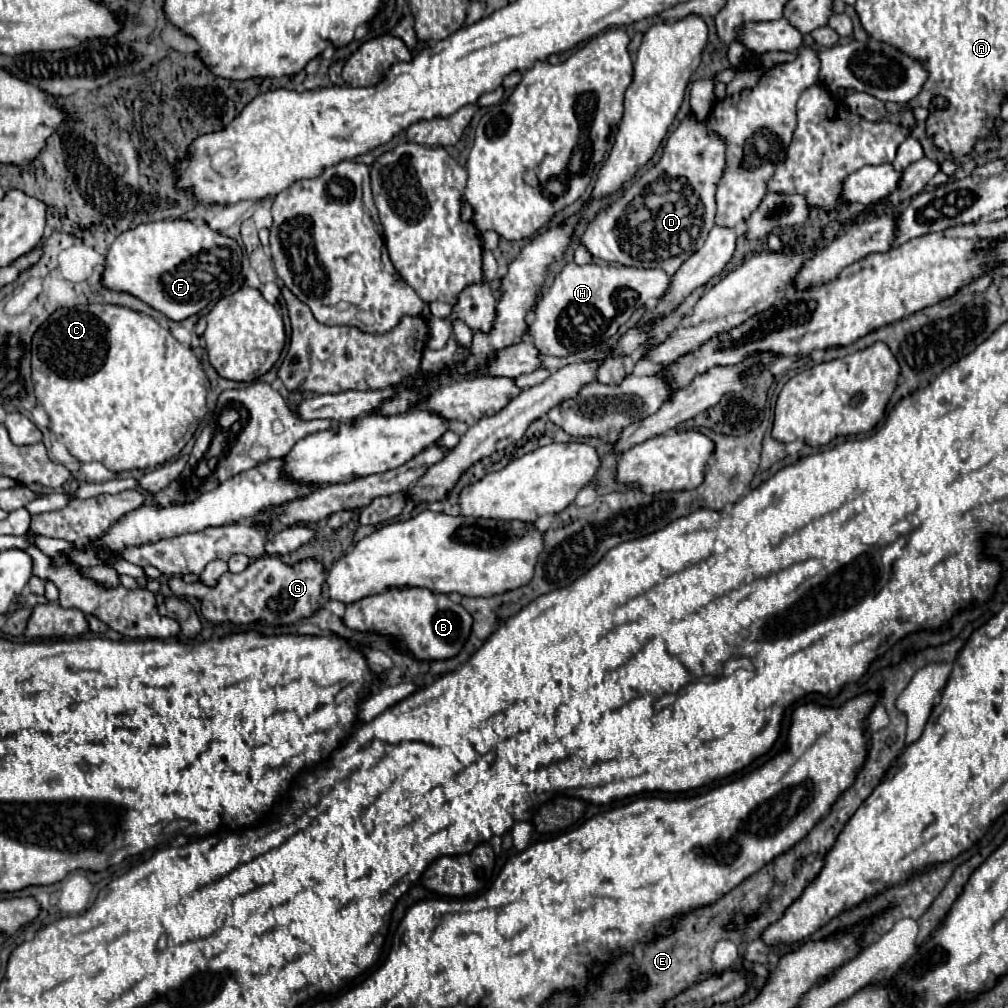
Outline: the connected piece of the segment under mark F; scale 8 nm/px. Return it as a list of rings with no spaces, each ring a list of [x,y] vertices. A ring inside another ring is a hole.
[[[188,219],[152,221],[138,225],[116,237],[106,255],[104,287],[114,291],[128,291],[130,295],[142,299],[150,307],[164,313],[168,319],[184,321],[192,315],[198,315],[212,301],[218,301],[236,281],[240,281],[242,257],[244,253],[236,239],[210,229],[204,221],[188,221]]]

